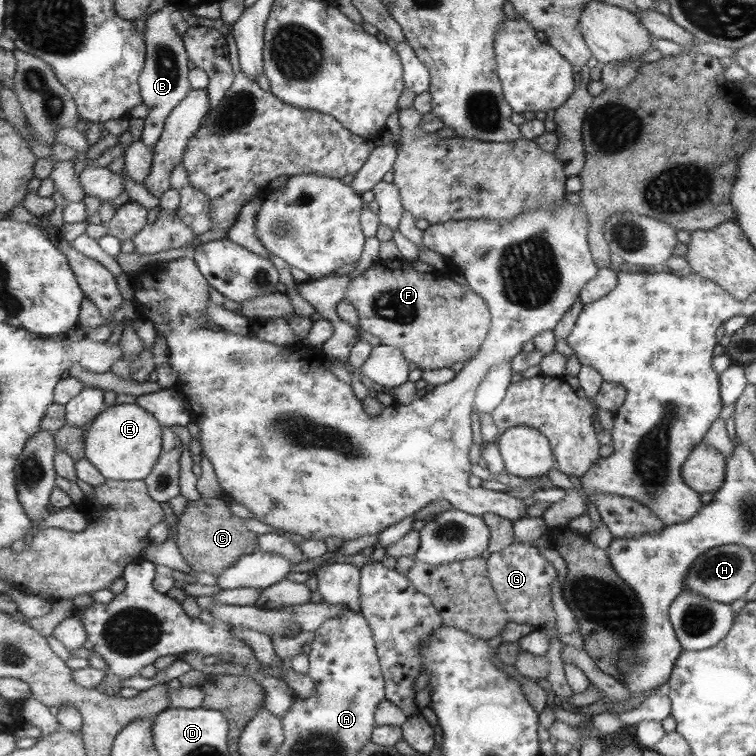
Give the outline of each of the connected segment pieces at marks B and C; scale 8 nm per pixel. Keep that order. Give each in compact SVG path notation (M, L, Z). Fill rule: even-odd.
M167 4L151 15L145 16L137 25L143 37L146 39L146 61L142 73L139 74L138 86L141 88L142 102L149 109L149 114L142 120L143 126L140 134L141 142L153 150L153 144L157 142L169 111L173 109L187 92L190 86L187 79L188 69L185 49L182 37L177 35L175 28L169 19L169 14L176 10Z
M220 497L187 501L177 522L176 543L181 557L194 572L206 572L219 576L223 569L235 564L243 555L251 555L257 549L257 534L247 530L243 519L234 516Z

